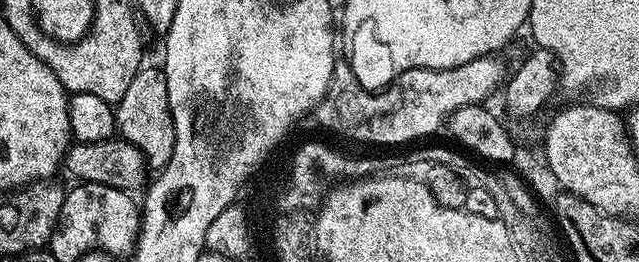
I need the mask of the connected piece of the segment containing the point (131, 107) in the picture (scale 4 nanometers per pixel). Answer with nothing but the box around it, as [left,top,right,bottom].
[115,64,175,167]

